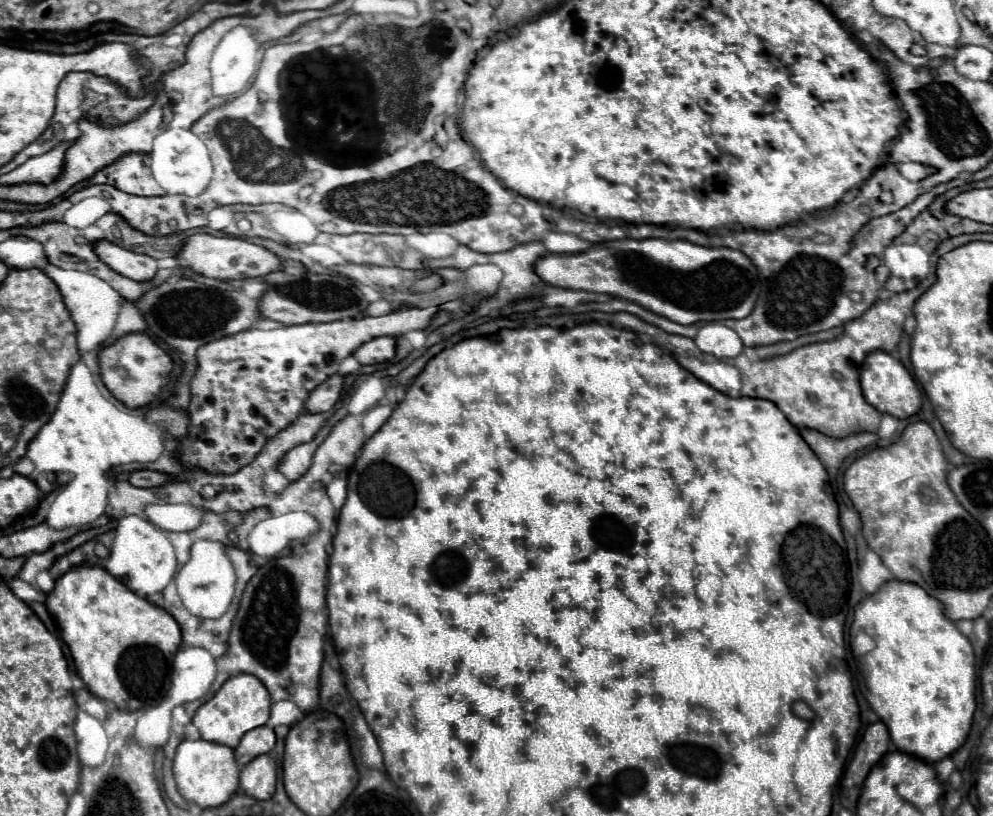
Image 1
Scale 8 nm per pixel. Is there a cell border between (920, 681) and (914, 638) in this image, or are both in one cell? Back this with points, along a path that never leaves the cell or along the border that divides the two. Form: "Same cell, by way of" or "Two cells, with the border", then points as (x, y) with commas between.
Same cell, by way of (921, 678)

